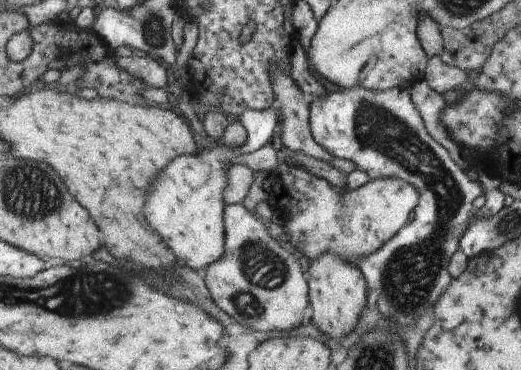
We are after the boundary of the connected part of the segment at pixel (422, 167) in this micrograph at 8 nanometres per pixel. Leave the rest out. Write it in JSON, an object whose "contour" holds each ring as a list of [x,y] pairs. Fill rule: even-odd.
{"contour":[[[364,86],[354,88],[340,88],[337,91],[328,91],[322,96],[310,97],[310,126],[314,140],[324,146],[332,156],[344,158],[354,162],[358,169],[364,170],[372,179],[377,178],[402,178],[416,186],[420,191],[420,202],[414,212],[414,218],[398,233],[384,248],[376,250],[374,254],[362,258],[358,264],[367,278],[369,298],[376,296],[374,306],[378,313],[388,322],[388,325],[398,331],[404,332],[406,328],[398,328],[404,320],[406,306],[418,305],[418,310],[410,310],[410,324],[414,326],[420,322],[428,310],[430,304],[434,304],[440,296],[440,292],[448,286],[450,276],[446,272],[446,264],[450,256],[454,254],[456,246],[460,246],[460,236],[470,226],[474,216],[472,201],[481,198],[483,187],[480,182],[470,182],[465,172],[462,172],[454,160],[450,160],[450,154],[441,145],[432,140],[428,134],[428,128],[424,124],[423,115],[417,108],[409,87],[398,87],[386,90],[368,90]]]}

